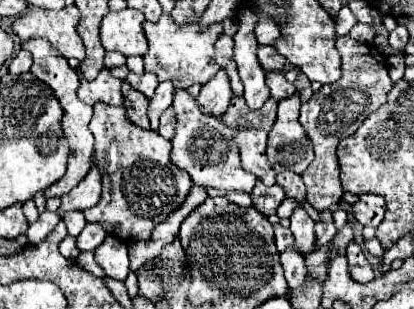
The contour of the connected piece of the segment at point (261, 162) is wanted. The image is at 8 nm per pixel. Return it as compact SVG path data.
M233 129L233 137L239 145L241 165L245 171L259 177L267 187L275 183L275 171L267 163L265 155L265 143L267 143L267 131L263 129Z

